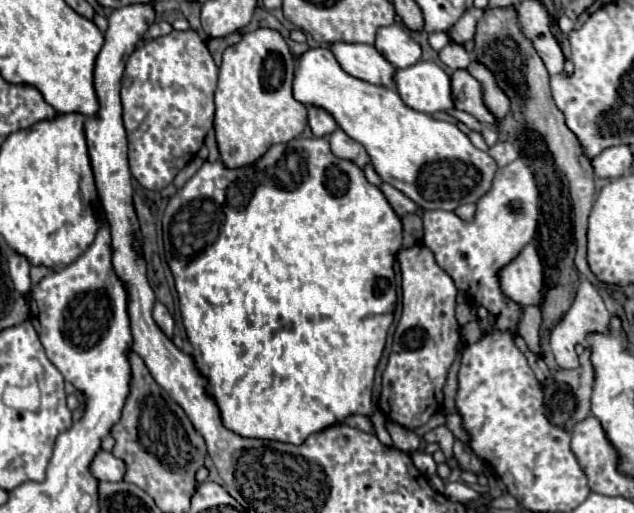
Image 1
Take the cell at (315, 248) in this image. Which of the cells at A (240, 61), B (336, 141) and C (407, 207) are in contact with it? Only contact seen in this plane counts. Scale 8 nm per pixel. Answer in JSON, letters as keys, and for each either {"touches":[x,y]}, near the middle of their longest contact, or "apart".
{"A":{"touches":[258,156]},"B":{"touches":[342,157]},"C":{"touches":[389,203]}}

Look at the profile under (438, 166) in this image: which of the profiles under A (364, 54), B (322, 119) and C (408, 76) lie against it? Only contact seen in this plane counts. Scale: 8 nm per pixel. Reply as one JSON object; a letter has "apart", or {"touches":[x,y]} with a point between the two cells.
{"A":{"touches":[354,75]},"B":{"touches":[326,111]},"C":{"touches":[412,107]}}

